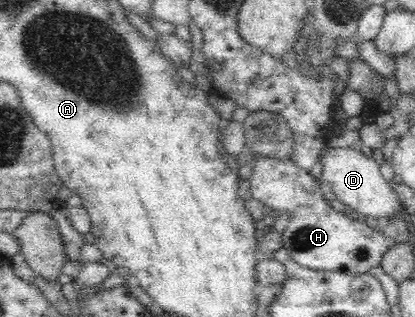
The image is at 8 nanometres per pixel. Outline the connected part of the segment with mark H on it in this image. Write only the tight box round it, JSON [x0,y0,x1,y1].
[248,154,391,276]

